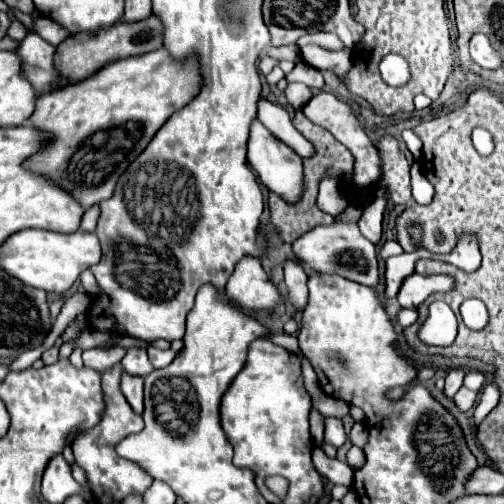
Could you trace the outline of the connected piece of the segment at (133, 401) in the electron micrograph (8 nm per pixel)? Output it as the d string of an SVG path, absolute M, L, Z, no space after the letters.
M123 372L123 376L121 376L121 392L123 392L125 400L129 402L129 406L133 408L133 412L141 414L143 412L143 378L127 376Z

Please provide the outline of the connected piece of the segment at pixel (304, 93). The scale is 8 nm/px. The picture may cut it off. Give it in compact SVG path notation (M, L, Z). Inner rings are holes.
M288 83L285 89L285 96L295 110L300 110L305 104L299 103L304 101L307 103L311 99L312 93L310 88L304 84Z

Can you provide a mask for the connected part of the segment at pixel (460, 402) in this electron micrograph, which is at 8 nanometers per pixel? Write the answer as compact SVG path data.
M461 388L457 394L455 394L455 404L459 406L459 410L463 410L463 412L467 412L467 410L471 410L473 406L475 406L475 402L477 402L477 392L473 392L473 390L469 390L469 388Z

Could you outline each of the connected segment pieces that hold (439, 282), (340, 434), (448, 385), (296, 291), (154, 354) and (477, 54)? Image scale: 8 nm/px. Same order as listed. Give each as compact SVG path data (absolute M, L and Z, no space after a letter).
M411 274L409 278L405 278L397 300L399 300L401 308L417 310L419 304L423 304L427 296L435 292L447 292L451 288L453 288L453 280L449 278L449 275L421 276L421 274Z
M325 418L325 440L337 448L347 444L347 434L339 418Z
M451 368L445 378L445 394L455 394L465 378L465 368Z
M285 260L285 284L287 284L287 296L293 306L299 306L301 310L307 304L307 274L299 262Z
M149 348L149 360L155 368L165 368L173 362L175 358L175 352L173 350L157 350L157 348Z
M475 34L471 38L471 58L481 66L481 68L499 68L503 64L503 58L491 48L489 38L485 38L483 34Z

